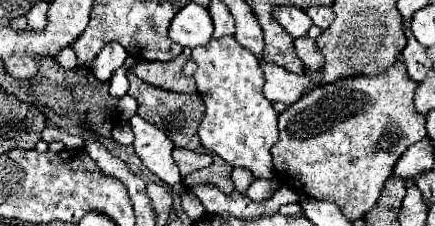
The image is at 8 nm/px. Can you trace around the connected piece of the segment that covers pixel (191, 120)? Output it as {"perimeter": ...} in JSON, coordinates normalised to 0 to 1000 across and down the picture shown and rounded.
{"perimeter":[[[290,301],[290,336],[294,336],[294,363],[299,363],[299,398],[294,416],[303,434],[317,442],[317,504],[340,531],[345,549],[363,558],[372,584],[386,593],[386,611],[400,628],[400,646],[414,646],[414,655],[432,655],[441,673],[478,673],[460,619],[455,619],[455,549],[469,513],[469,451],[455,416],[405,416],[405,407],[386,407],[386,398],[368,398],[368,389],[354,389],[349,372],[340,363],[322,363],[308,327],[303,327],[303,301]]]}

